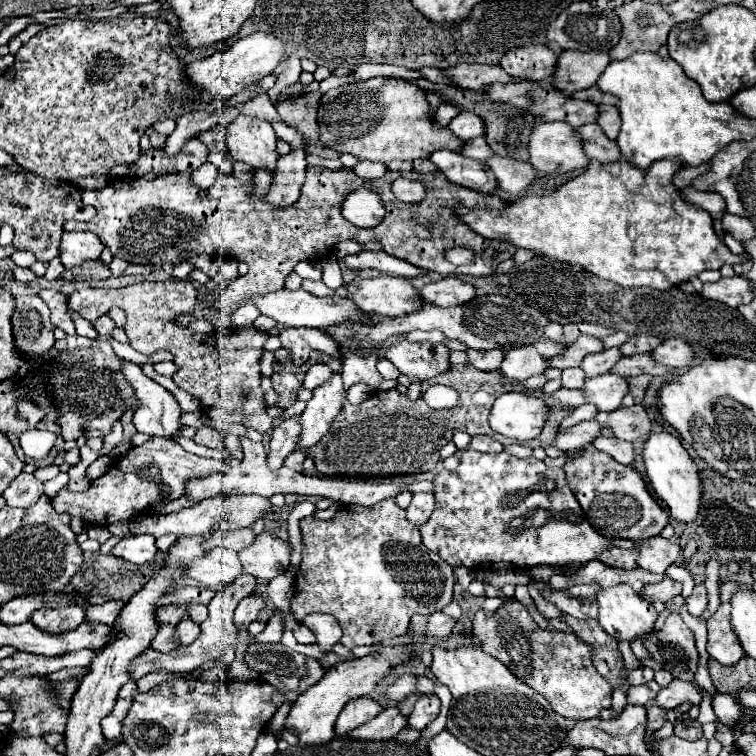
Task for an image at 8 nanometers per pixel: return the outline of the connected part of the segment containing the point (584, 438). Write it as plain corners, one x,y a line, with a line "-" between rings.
591,420
591,422
575,424
565,432
559,432
553,444
563,452
575,452
585,448
599,436
601,436
601,424
597,420

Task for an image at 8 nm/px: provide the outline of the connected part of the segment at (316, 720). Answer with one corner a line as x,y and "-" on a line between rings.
379,648
377,652
371,652
365,658
353,658
353,660
345,660
335,664
333,668
329,668
323,678
311,686
307,692
303,692
297,702
291,706
289,718
287,718
287,730
295,732
301,740
301,744
323,744
329,742
335,736
335,720
339,716
339,712
343,710
343,706
353,700
353,698
361,698
371,694
371,690
391,672
391,668
403,664
405,660
409,660
411,650
407,648

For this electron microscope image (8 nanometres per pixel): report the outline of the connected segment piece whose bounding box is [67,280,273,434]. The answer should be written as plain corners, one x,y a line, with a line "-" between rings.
163,280
163,282
139,282
119,289
98,289
83,288
75,294
69,296
69,310
79,314
81,318
95,322
99,316
107,314
111,308
110,304
115,304
127,312
127,338
135,350
141,354
155,354
159,350
167,350
173,354
173,362
177,366
177,372
173,374
173,382
189,392
193,398
197,398
203,406
203,412
215,420
217,424
241,424
245,428
253,428
261,434
273,429
273,418
267,416
267,404
261,392
261,368
259,360
263,354
263,344
267,340
267,332
257,330
257,328
225,328
215,330
211,334
197,334
191,332
187,326
175,324
175,318
181,314
191,314
197,304
197,290
189,280

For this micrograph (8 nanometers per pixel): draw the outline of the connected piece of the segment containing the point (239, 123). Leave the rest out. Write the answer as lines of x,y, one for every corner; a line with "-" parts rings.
237,116
233,124
229,124
226,134
226,145
233,160
249,164
253,170
269,170
275,172
275,132
271,124
261,122
259,118

